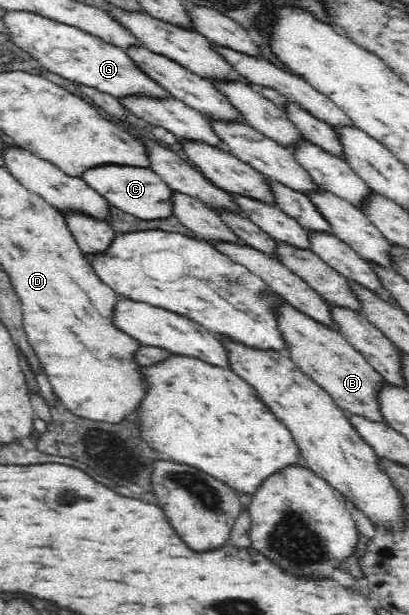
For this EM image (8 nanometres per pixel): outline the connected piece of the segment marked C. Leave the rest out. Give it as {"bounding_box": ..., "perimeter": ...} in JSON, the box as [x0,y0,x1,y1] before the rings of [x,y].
{"bounding_box":[82,165,173,219],"perimeter":[[[98,165],[84,171],[82,178],[111,205],[139,219],[165,219],[173,213],[173,189],[169,189],[151,169],[131,165]]]}

